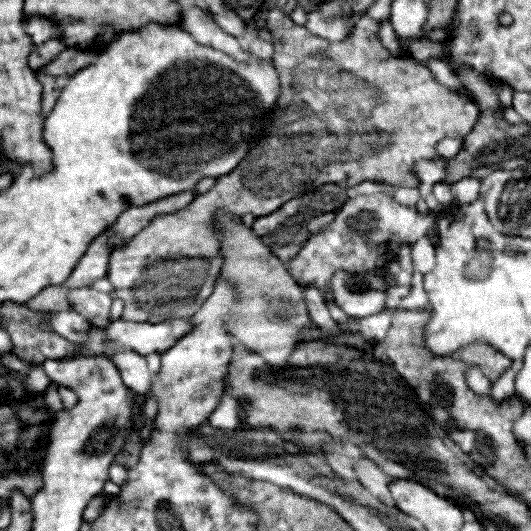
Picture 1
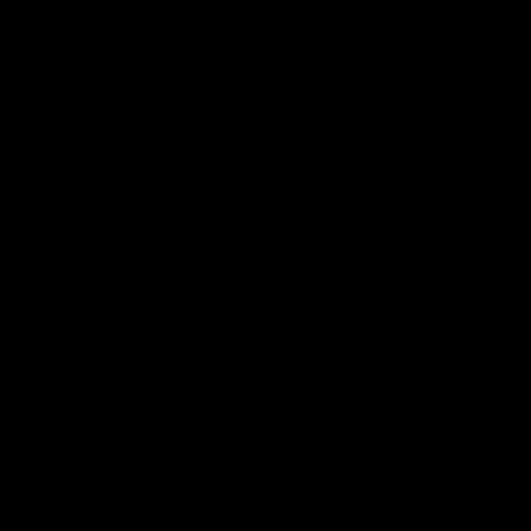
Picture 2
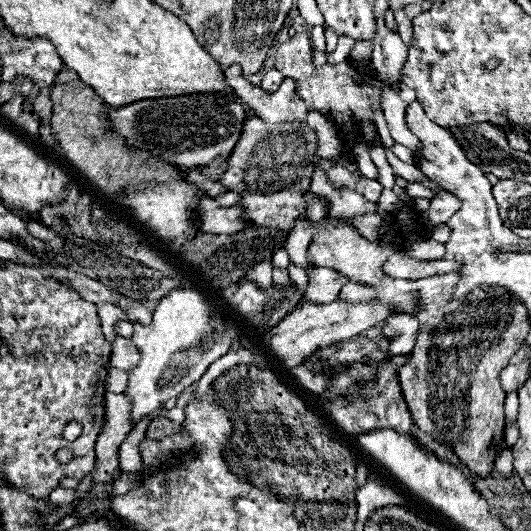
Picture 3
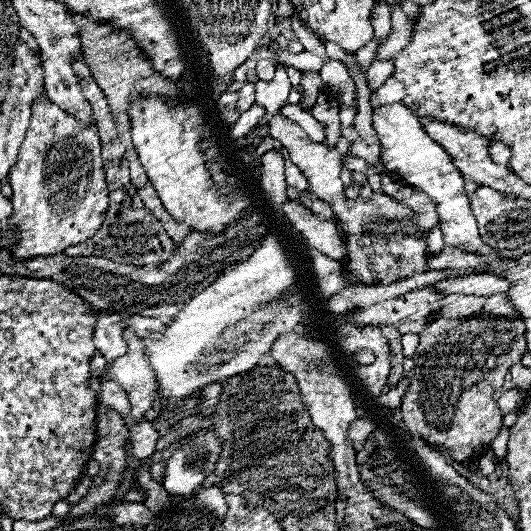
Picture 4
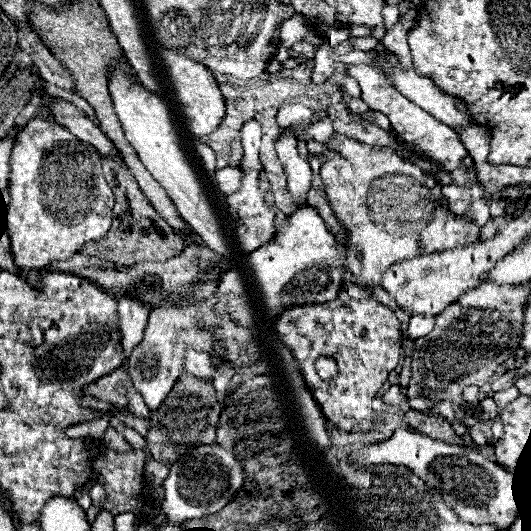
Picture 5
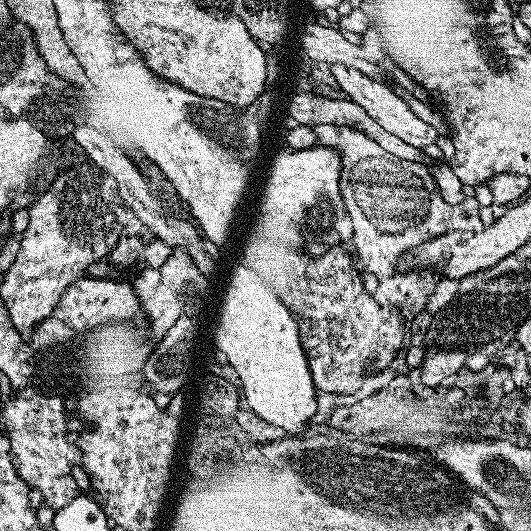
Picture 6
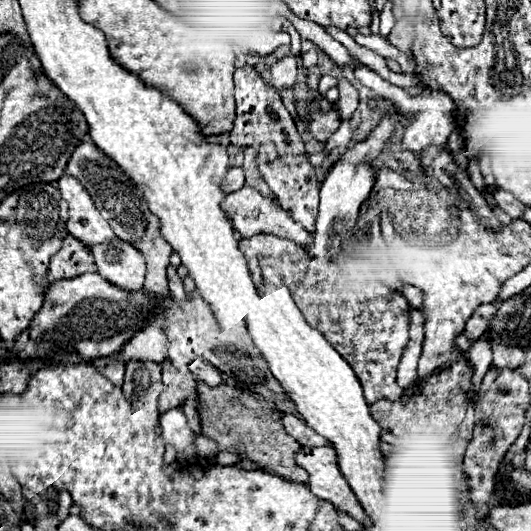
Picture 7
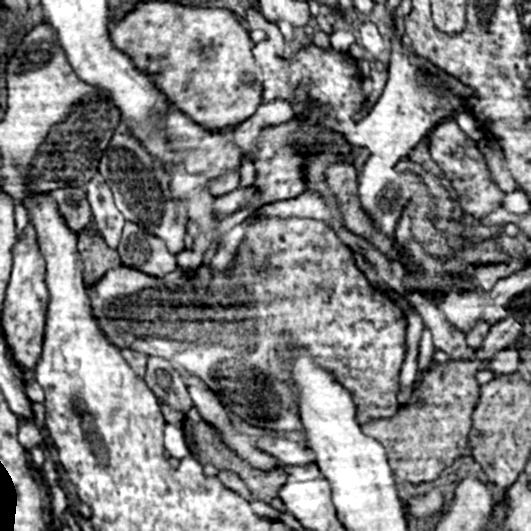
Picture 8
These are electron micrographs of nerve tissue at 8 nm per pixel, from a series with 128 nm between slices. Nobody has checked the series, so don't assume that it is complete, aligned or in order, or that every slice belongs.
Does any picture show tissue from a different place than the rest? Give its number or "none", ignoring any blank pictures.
none

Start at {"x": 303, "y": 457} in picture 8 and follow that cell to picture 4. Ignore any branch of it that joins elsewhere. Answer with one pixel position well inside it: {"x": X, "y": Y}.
{"x": 361, "y": 430}

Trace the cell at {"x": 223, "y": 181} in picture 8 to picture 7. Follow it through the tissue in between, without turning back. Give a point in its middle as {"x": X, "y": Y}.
{"x": 236, "y": 180}

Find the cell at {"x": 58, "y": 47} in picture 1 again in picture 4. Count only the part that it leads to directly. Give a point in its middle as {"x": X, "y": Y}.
{"x": 51, "y": 24}

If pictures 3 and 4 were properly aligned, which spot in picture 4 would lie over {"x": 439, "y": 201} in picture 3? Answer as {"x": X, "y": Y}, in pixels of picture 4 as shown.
{"x": 411, "y": 209}

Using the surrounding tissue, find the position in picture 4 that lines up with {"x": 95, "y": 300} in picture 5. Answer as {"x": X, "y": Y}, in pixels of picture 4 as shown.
{"x": 82, "y": 299}

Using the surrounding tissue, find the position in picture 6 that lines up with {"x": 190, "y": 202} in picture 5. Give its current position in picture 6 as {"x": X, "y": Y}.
{"x": 187, "y": 189}

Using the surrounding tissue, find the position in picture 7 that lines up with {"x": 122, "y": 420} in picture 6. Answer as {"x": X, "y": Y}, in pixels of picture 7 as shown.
{"x": 73, "y": 411}

